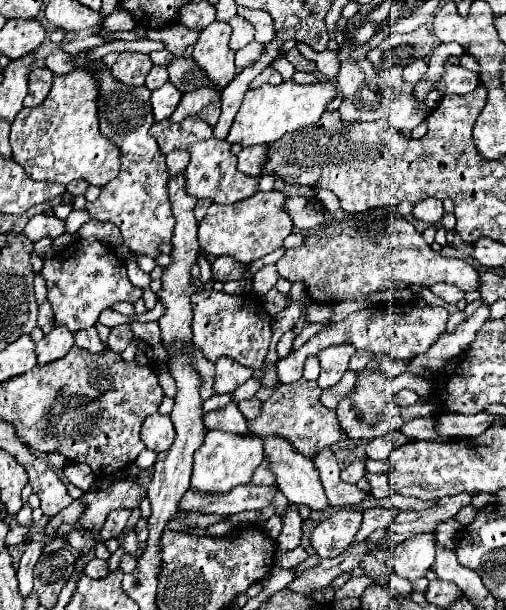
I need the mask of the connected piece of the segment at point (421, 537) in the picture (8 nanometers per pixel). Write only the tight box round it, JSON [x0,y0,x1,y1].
[396,534,434,582]

